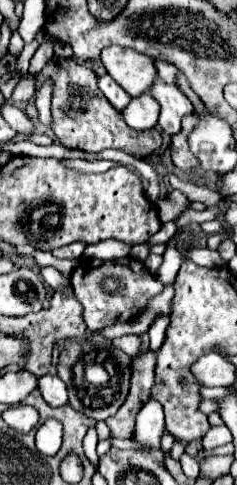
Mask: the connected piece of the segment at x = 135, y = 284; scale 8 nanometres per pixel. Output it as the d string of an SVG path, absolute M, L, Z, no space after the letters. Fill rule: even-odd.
M83 260L73 270L71 284L73 284L75 298L83 306L83 318L85 318L87 330L101 330L101 328L113 326L117 322L127 322L131 318L135 318L147 306L147 302L163 290L163 282L157 280L151 272L147 272L147 268L137 260L133 260L133 270L121 260ZM105 276L117 276L125 284L123 290L119 290L115 296L105 294L101 290L101 280Z

